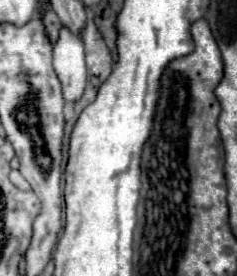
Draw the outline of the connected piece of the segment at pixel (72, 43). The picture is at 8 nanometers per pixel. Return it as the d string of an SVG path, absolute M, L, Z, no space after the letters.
M61 28L59 40L53 48L53 68L63 84L63 96L67 102L81 98L87 72L83 60L83 42L69 28Z

